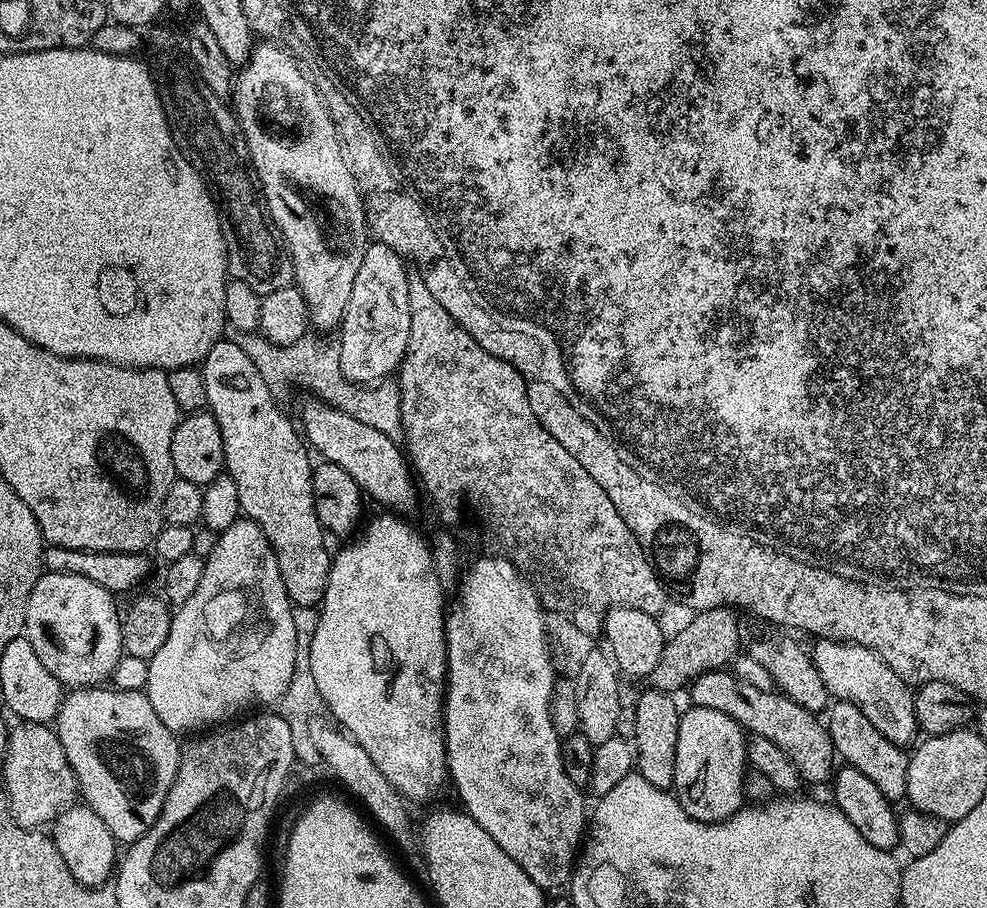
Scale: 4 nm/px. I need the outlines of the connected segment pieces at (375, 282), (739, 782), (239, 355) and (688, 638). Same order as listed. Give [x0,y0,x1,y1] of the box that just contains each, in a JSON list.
[[338,242,410,385],[672,707,748,824],[200,338,332,608],[646,606,740,694]]

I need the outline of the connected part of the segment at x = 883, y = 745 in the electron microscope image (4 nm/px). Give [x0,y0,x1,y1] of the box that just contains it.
[826,700,909,802]

